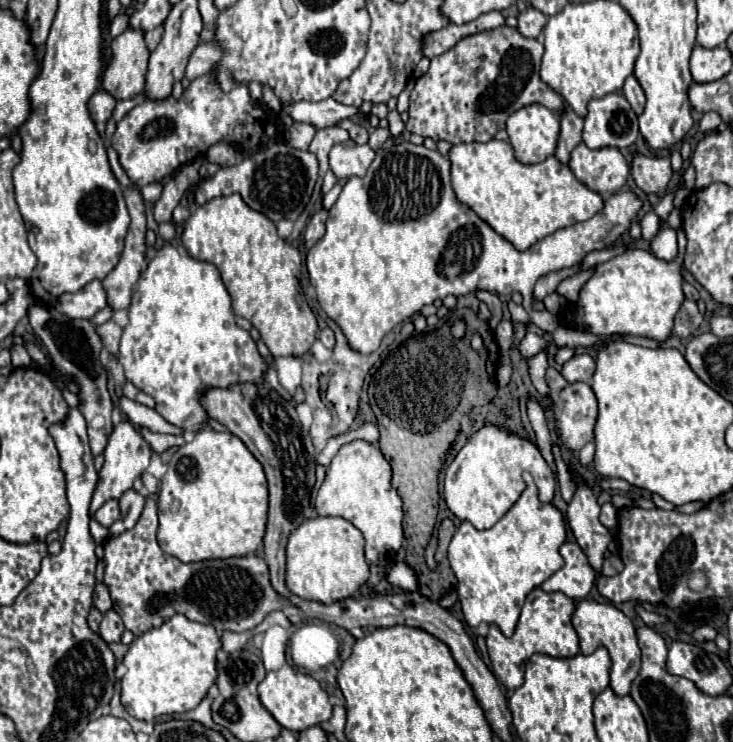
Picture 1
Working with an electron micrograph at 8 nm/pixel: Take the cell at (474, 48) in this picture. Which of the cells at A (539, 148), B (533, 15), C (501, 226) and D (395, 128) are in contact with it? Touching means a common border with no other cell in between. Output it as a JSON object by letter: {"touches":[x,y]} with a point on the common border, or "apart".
{"A":{"touches":[530,105]},"B":{"touches":[525,35]},"C":{"touches":[473,141]},"D":{"touches":[405,126]}}

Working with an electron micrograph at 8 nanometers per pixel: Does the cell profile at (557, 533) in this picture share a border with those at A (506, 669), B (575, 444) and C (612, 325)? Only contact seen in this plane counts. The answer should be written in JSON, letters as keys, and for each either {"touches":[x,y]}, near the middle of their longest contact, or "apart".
{"A":{"touches":[518,618]},"B":"apart","C":"apart"}

